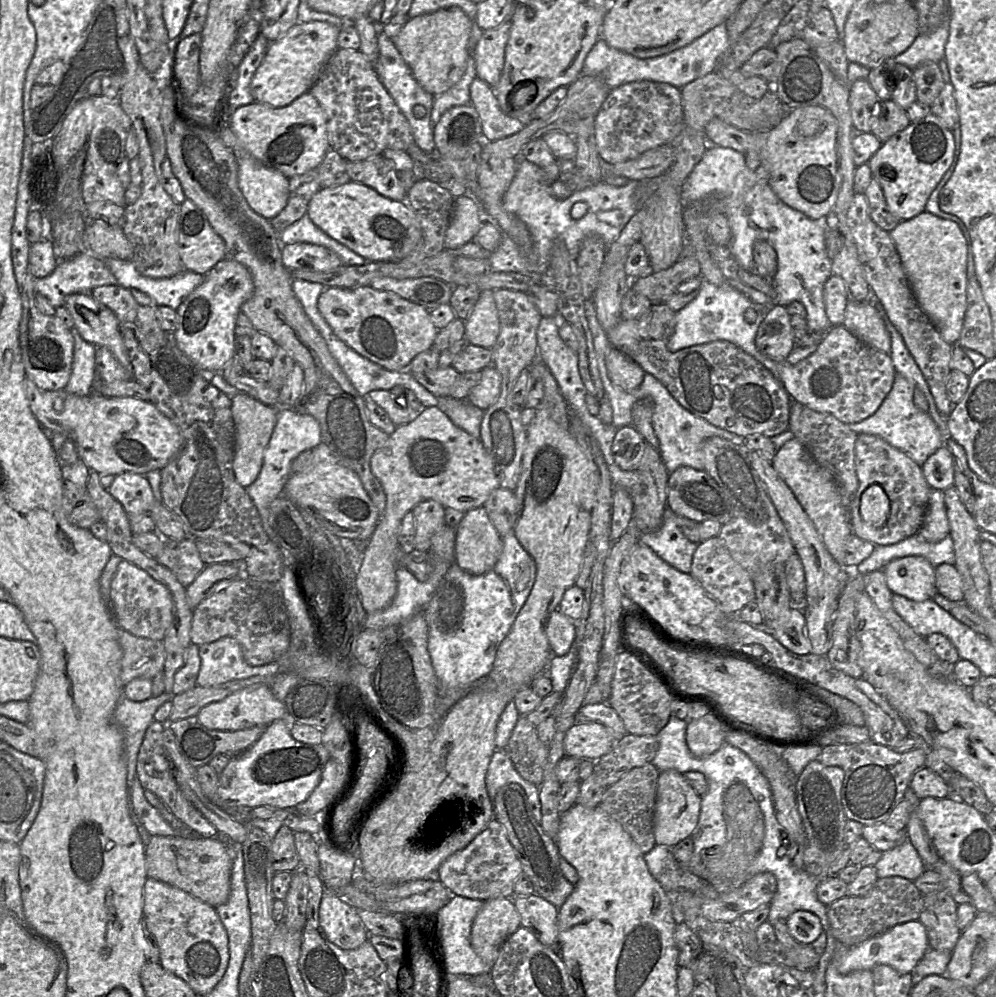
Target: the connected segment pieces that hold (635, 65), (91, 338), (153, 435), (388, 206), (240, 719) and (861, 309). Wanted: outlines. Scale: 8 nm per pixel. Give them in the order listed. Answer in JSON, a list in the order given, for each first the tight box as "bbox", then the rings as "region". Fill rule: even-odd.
[{"bbox":[581,23,730,90],"region":[[[725,23],[715,26],[686,46],[662,56],[646,59],[612,48],[603,38],[599,38],[585,58],[581,75],[602,78],[610,90],[642,80],[668,83],[681,89],[688,83],[714,72],[719,67],[722,57],[728,54],[730,47]]]},{"bbox":[63,292,133,373],"region":[[[90,292],[67,296],[63,306],[85,341],[96,347],[108,348],[125,370],[133,373],[118,320],[109,308],[100,304]]]},{"bbox":[24,378,184,475],"region":[[[29,378],[24,379],[29,407],[43,430],[66,434],[77,446],[79,458],[99,473],[145,475],[161,470],[176,455],[184,439],[179,428],[156,406],[133,397],[107,397],[97,392],[80,396],[65,389],[46,391]]]},{"bbox":[307,181,421,261],"region":[[[354,181],[321,188],[311,198],[307,214],[323,232],[366,261],[399,261],[421,241],[419,222],[405,200],[390,200]]]},{"bbox":[197,685,287,731],"region":[[[255,685],[237,690],[224,699],[211,702],[197,714],[199,722],[206,728],[219,731],[237,731],[254,726],[268,726],[278,719],[286,719],[287,708],[278,700],[268,685]]]},{"bbox":[842,299,890,354],"region":[[[849,299],[842,325],[863,343],[890,354],[890,333],[878,308],[869,299],[865,301]]]}]

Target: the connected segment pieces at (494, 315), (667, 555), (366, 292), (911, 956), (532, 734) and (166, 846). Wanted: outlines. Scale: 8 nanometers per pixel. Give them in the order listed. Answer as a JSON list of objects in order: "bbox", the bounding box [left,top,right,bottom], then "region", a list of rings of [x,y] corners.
[{"bbox":[464,291,500,349],"region":[[[480,291],[470,315],[464,320],[467,344],[491,349],[496,343],[500,325],[493,291]]]},{"bbox":[639,506,698,574],"region":[[[666,506],[660,529],[650,533],[639,532],[639,542],[650,547],[660,558],[677,570],[688,574],[691,572],[692,559],[698,544],[686,538],[677,525],[676,517],[677,515]]]},{"bbox":[318,286,438,371],"region":[[[371,286],[355,289],[327,287],[319,296],[318,310],[333,333],[361,356],[390,371],[407,370],[410,362],[434,344],[438,329],[433,324],[430,311],[421,305],[403,299],[391,291],[381,291]]]},{"bbox":[832,920,929,975],"region":[[[913,920],[895,925],[882,934],[856,946],[841,946],[840,949],[835,950],[832,963],[842,975],[857,970],[872,971],[879,964],[889,965],[901,973],[911,973],[928,949],[929,942],[925,927],[919,920]]]},{"bbox":[498,715,549,787],"region":[[[521,715],[512,731],[510,739],[505,746],[505,748],[501,748],[498,750],[504,750],[508,756],[510,757],[511,761],[514,764],[515,769],[521,775],[523,779],[526,781],[540,787],[544,779],[544,770],[545,766],[548,762],[549,757],[549,747],[545,745],[538,737],[537,728],[534,726],[525,715]]]},{"bbox":[146,836,233,908],"region":[[[152,836],[146,847],[148,878],[179,888],[216,908],[228,900],[233,861],[224,838]]]}]

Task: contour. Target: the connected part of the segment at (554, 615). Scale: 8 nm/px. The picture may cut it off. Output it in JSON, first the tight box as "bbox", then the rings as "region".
{"bbox":[545,609,576,656],"region":[[[557,609],[550,614],[545,632],[552,654],[564,656],[575,641],[576,623]]]}

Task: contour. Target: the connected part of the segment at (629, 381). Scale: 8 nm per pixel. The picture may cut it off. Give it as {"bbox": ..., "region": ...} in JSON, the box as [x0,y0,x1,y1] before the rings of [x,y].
{"bbox":[605,346,643,392],"region":[[[612,346],[605,362],[610,379],[622,390],[632,392],[643,382],[643,368],[615,347]]]}

